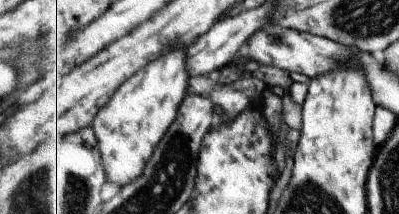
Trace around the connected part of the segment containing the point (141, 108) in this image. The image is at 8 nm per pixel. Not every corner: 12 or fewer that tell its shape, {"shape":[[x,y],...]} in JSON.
{"shape":[[175,46],[92,122],[109,181],[145,172],[189,88]]}

